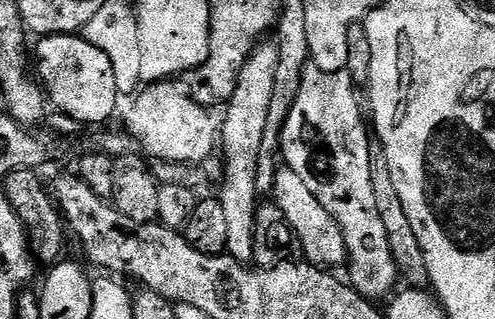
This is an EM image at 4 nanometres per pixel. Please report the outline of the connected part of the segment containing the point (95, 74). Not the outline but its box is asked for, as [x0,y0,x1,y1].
[37,33,121,126]

